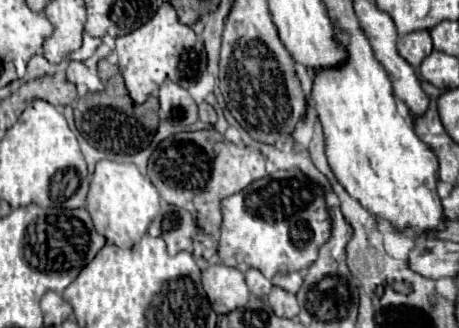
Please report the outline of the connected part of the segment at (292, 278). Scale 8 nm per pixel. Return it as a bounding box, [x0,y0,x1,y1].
[272,272,302,292]

